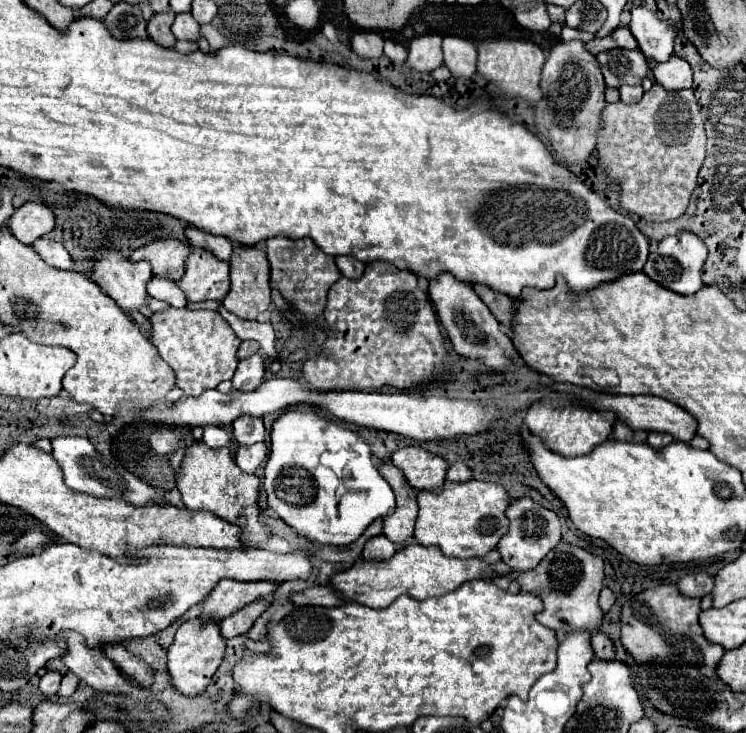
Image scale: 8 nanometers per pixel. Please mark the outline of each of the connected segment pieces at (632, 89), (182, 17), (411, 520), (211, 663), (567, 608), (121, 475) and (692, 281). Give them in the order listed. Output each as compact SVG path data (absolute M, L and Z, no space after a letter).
M621 86L619 92L621 92L621 100L627 102L627 104L633 104L643 96L643 88L641 86Z
M191 12L177 14L171 30L177 40L199 40L199 24L195 22Z
M383 462L379 466L381 476L391 484L397 508L393 514L383 518L383 534L397 546L403 546L413 538L413 528L417 520L417 490L411 488L403 476L403 472L391 462Z
M193 618L193 620L185 620L177 634L175 634L175 642L169 648L169 674L171 680L175 684L175 688L179 692L183 692L185 696L197 696L201 692L205 692L205 688L209 686L213 674L217 672L219 664L223 662L225 656L225 640L221 638L219 632L219 624L215 622L203 622Z
M559 542L541 562L537 568L521 572L517 576L517 582L523 592L533 592L543 598L545 610L537 620L555 630L559 642L561 638L571 632L571 630L597 630L603 620L603 612L597 604L599 592L603 588L603 560L599 556L589 554L587 550L569 544L569 542Z
M79 436L53 438L51 448L53 448L51 456L59 464L63 472L63 480L71 490L91 494L91 496L101 496L101 498L123 498L133 506L145 506L147 502L153 502L153 498L157 498L155 490L149 484L145 484L131 472L115 466L111 460L103 458L87 438L79 438Z
M679 232L675 236L665 236L657 250L653 254L649 254L647 264L643 268L643 272L655 280L657 284L661 284L663 288L669 288L673 292L679 294L693 294L703 286L701 280L701 266L707 258L707 246L703 240L699 240L697 234L693 232Z

